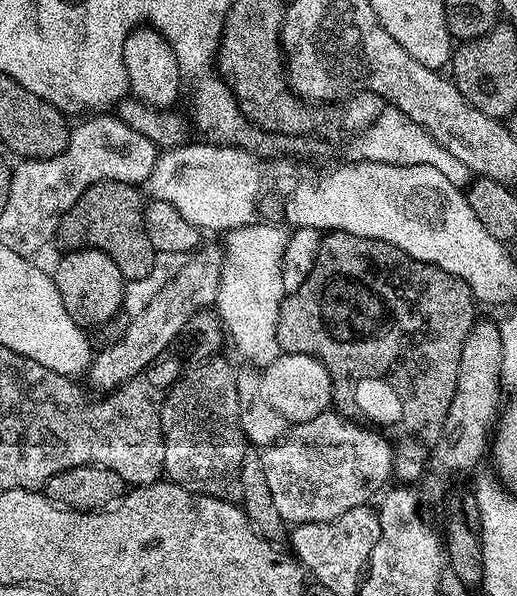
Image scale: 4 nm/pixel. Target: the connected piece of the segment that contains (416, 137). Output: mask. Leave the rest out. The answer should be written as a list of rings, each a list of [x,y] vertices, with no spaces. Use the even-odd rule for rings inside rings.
[[[385,106],[378,121],[374,121],[374,125],[370,125],[365,131],[359,132],[356,141],[356,151],[360,154],[357,156],[361,160],[369,159],[375,163],[389,163],[390,165],[430,165],[438,169],[438,173],[442,173],[442,177],[446,177],[446,181],[450,181],[455,187],[464,189],[470,182],[468,167],[462,165],[458,157],[448,153],[430,133],[426,133],[426,129],[418,126],[413,119],[399,111],[397,107]]]

